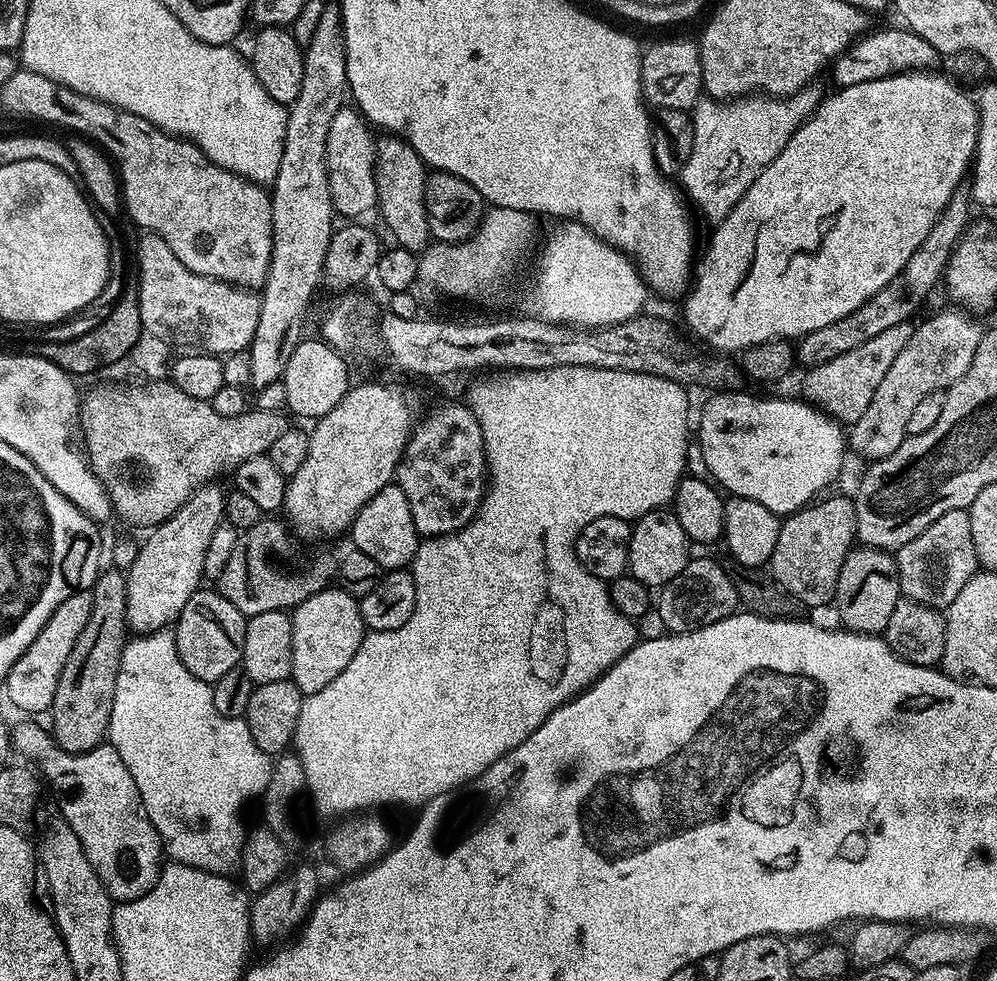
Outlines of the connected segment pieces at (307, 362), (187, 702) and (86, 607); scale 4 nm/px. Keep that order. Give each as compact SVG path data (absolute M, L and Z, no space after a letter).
M301 339L300 344L294 350L294 354L290 354L290 362L286 362L283 378L286 386L286 408L293 417L296 415L319 418L330 414L330 410L334 410L334 406L338 406L338 402L342 402L342 398L348 392L350 387L348 367L350 364L325 340L308 339Z
M161 630L158 632L145 632L136 634L125 643L122 662L118 670L118 682L114 690L114 710L110 714L110 726L108 727L107 739L112 748L118 750L118 758L126 762L126 770L130 770L130 778L138 786L138 794L144 803L144 814L149 822L156 828L157 834L162 841L162 848L168 852L177 864L194 866L198 870L213 872L219 876L227 876L235 873L240 866L240 856L244 853L244 842L246 839L246 827L240 821L240 811L244 808L247 800L263 797L266 786L270 782L272 773L273 757L267 756L262 750L258 750L258 742L254 742L250 734L250 726L242 718L226 718L214 710L214 698L212 697L212 685L194 678L186 666L182 666L182 658L178 658L176 649L176 633L172 630Z
M91 591L70 594L70 598L66 598L54 614L50 614L46 626L38 630L38 638L26 646L22 658L14 662L10 674L2 682L2 688L18 711L47 713L51 709L54 690L58 690L58 678L62 678L62 666L66 666L66 658L70 658L70 650L74 650L74 642L78 642L78 634L82 634L90 618L91 606Z

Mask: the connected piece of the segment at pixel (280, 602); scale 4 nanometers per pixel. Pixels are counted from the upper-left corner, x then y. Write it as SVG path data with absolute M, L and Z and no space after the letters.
M261 518L250 530L240 533L234 546L234 554L230 554L230 562L226 562L226 570L222 570L218 581L218 590L245 616L266 614L266 610L295 610L306 598L318 594L329 587L337 579L338 556L320 548L311 552L299 544L301 541L290 531L289 525L280 518Z

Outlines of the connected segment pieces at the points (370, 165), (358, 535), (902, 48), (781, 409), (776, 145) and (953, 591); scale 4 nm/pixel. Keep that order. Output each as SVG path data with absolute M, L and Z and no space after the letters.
M345 106L334 114L330 134L326 134L326 162L332 207L344 218L364 218L378 204L376 196L376 142L373 129L355 107Z
M395 482L378 490L378 494L374 494L374 498L370 498L370 502L360 508L350 529L351 536L351 547L374 558L374 562L383 570L400 570L411 565L416 553L418 533L414 518L410 518L410 505L406 503L406 494L402 494Z
M907 27L880 28L869 30L855 40L831 65L830 73L840 88L858 86L858 82L870 82L887 76L897 76L900 72L927 72L937 67L941 54L926 39L909 31Z
M720 390L708 400L700 412L698 443L715 483L725 493L762 502L766 510L778 517L791 516L798 509L813 503L840 476L846 452L846 432L843 427L814 404L797 400L763 400L745 390Z
M809 86L787 98L753 94L741 96L739 100L713 100L711 98L697 100L696 107L690 112L694 122L694 150L678 177L679 187L682 189L683 195L690 201L691 207L697 213L700 211L709 220L709 225L715 226L724 220L726 214L730 214L730 210L734 210L734 206L740 201L742 194L746 194L746 190L750 190L750 186L754 186L758 174L762 174L762 170L766 166L770 166L770 162L774 162L774 158L778 158L778 154L782 154L786 142L790 142L792 133L815 112L816 105L820 103L821 99L822 92L819 92L816 86Z
M963 508L942 514L918 538L910 538L906 546L897 548L894 555L901 593L909 600L941 610L948 609L950 602L958 598L958 590L978 570L974 542L970 538L970 518Z

